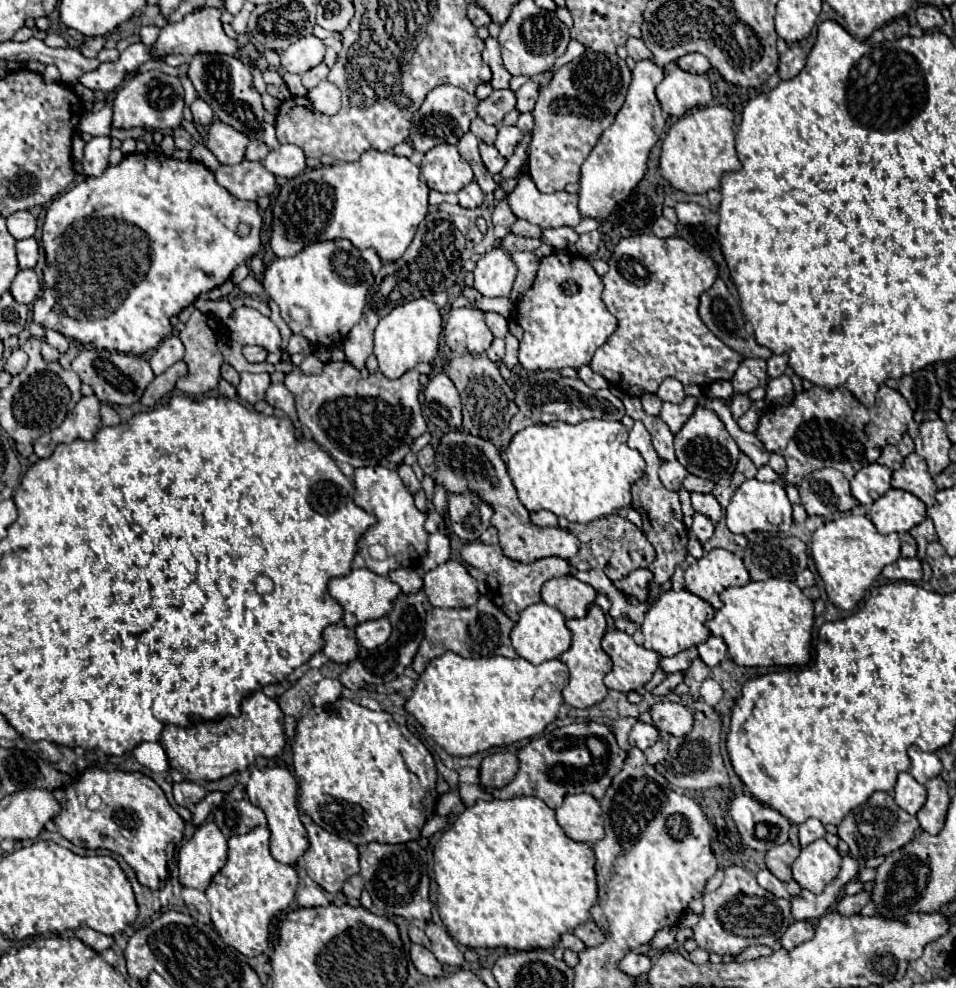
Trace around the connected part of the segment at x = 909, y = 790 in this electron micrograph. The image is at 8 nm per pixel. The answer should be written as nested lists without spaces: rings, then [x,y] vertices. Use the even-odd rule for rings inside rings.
[[[900,773],[898,781],[896,781],[896,793],[894,793],[894,801],[908,811],[910,815],[916,815],[920,811],[920,807],[926,803],[926,789],[924,785],[920,785],[910,773]]]

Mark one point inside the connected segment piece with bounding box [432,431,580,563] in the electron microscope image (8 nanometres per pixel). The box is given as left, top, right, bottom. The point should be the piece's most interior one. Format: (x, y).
(464, 463)

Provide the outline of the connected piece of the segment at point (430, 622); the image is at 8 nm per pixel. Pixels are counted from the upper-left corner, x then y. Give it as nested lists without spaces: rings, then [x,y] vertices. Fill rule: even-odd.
[[[482,597],[486,603],[472,605],[468,609],[428,609],[426,627],[424,627],[424,639],[420,643],[420,649],[414,659],[414,667],[418,663],[426,665],[428,661],[440,657],[444,651],[454,651],[462,657],[516,657],[516,651],[510,643],[510,631],[514,627],[514,621],[508,619],[492,601]]]

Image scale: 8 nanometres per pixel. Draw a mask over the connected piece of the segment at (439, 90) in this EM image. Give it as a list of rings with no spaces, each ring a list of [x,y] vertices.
[[[454,85],[434,87],[426,95],[424,103],[420,105],[420,109],[410,119],[410,141],[412,141],[412,147],[418,153],[426,153],[428,149],[440,145],[440,143],[456,145],[456,139],[460,139],[460,135],[464,135],[464,131],[470,129],[470,121],[476,117],[476,111],[474,111],[476,103],[478,103],[476,95],[470,95],[464,89],[460,89],[460,87],[454,87]]]

